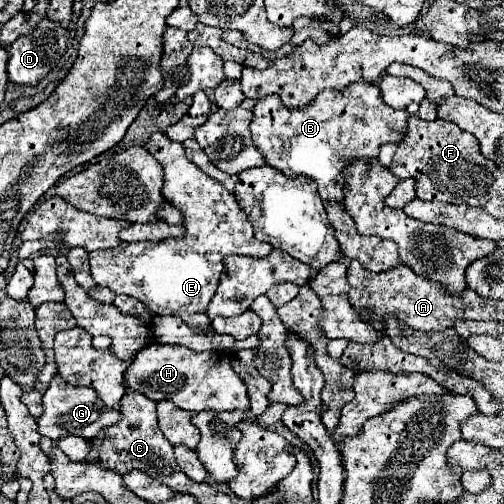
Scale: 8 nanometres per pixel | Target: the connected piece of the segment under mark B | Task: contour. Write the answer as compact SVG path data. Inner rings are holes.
M355 82L347 86L343 92L323 90L315 96L311 104L307 104L305 108L297 108L297 110L283 106L277 94L269 94L257 100L251 112L253 112L253 122L251 122L253 142L265 156L267 164L281 170L289 178L295 178L295 176L313 178L317 182L319 196L325 202L337 202L341 208L343 208L345 166L349 166L349 162L355 162L355 160L367 160L367 162L375 160L379 156L379 146L385 142L401 142L405 138L407 118L409 118L409 112L405 108L395 110L389 104L385 104L381 98L381 88L377 84L367 84L367 82Z

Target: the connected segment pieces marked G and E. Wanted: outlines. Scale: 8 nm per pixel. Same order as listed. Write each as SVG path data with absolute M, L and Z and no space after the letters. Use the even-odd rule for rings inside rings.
M59 374L49 384L47 392L43 394L43 416L37 420L41 436L47 436L51 440L59 440L65 436L81 436L81 438L95 438L95 434L103 428L115 426L121 418L121 412L115 408L105 408L103 402L97 398L95 390L81 388L81 386L67 386Z
M157 132L149 138L145 148L165 170L163 196L183 212L187 232L183 238L133 242L115 250L91 252L89 262L93 280L115 294L127 294L141 300L155 316L175 316L193 328L211 326L205 310L223 274L225 256L243 254L261 258L267 256L273 246L255 240L253 226L235 196L217 180L199 170L193 162L189 162L183 144L173 142L165 134Z

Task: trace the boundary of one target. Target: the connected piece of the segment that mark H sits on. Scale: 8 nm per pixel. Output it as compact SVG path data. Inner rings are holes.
M151 344L143 348L125 372L125 386L143 392L155 402L167 398L175 406L189 412L223 412L241 410L249 412L249 398L245 384L233 372L229 356L225 352L193 352L185 346L161 346Z

